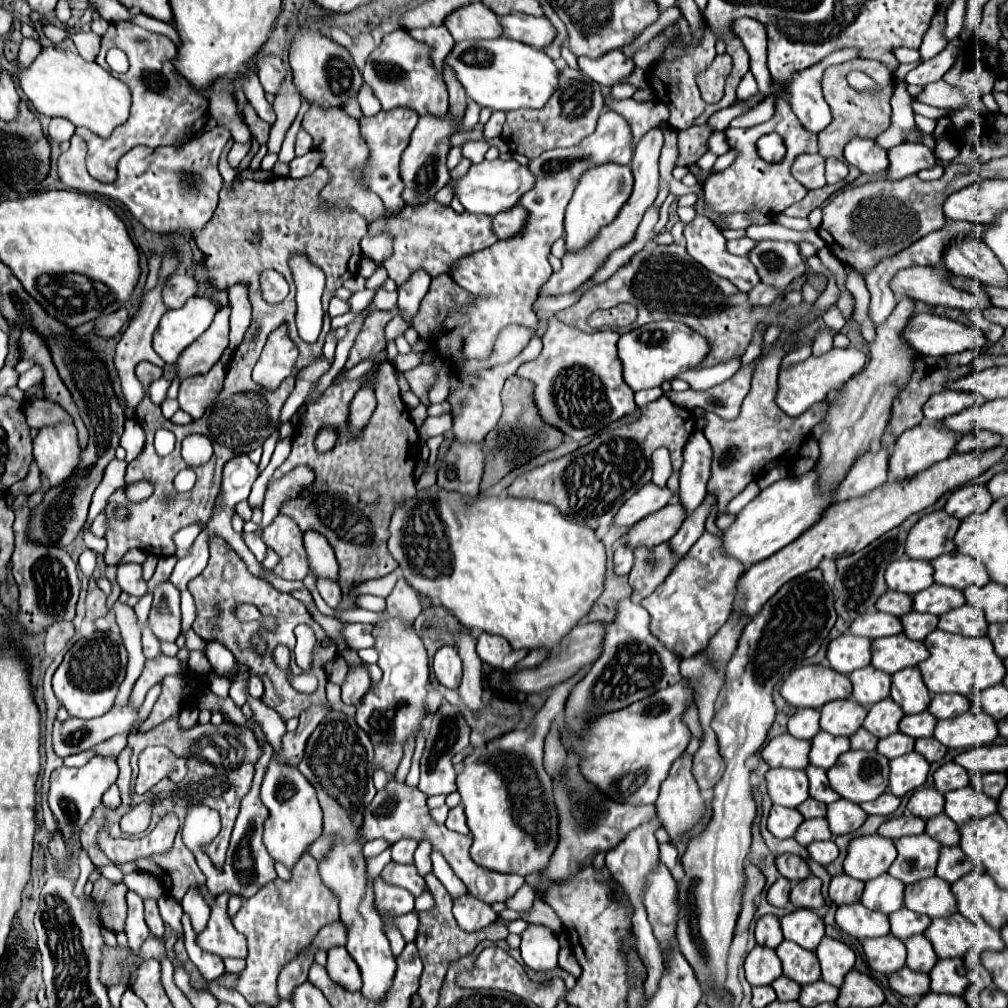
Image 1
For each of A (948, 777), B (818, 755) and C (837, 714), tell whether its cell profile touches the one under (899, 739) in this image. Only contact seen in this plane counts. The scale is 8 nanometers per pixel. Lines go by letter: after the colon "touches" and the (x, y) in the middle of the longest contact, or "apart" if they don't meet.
A: apart
B: apart
C: apart

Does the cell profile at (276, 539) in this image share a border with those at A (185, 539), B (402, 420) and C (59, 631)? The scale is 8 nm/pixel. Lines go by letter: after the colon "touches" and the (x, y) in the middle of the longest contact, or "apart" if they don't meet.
A: apart
B: touches (293, 520)
C: apart

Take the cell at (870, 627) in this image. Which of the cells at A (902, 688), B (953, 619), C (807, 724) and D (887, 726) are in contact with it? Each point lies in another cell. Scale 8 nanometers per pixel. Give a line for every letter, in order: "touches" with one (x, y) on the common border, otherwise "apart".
A: apart
B: apart
C: apart
D: apart

